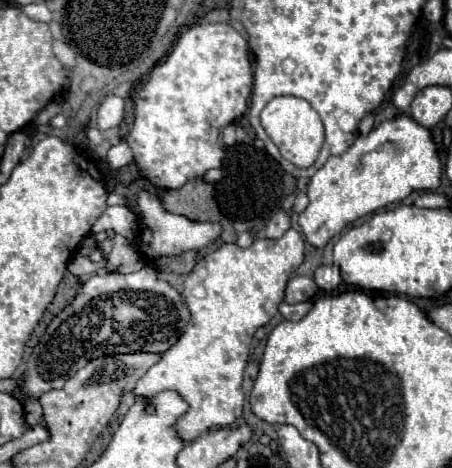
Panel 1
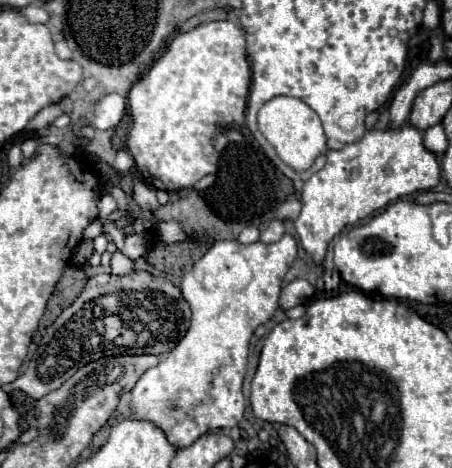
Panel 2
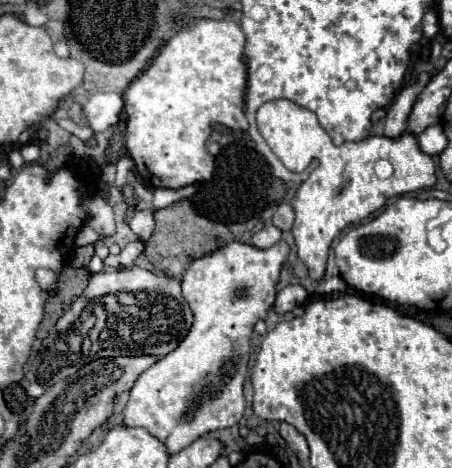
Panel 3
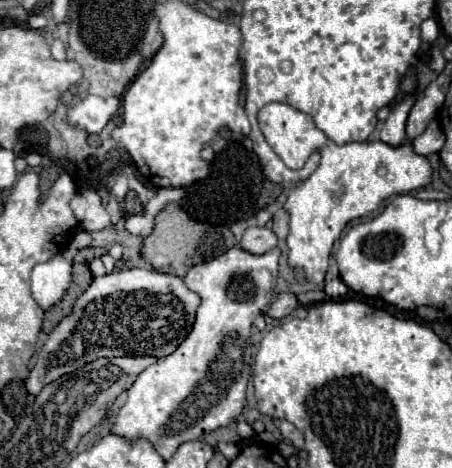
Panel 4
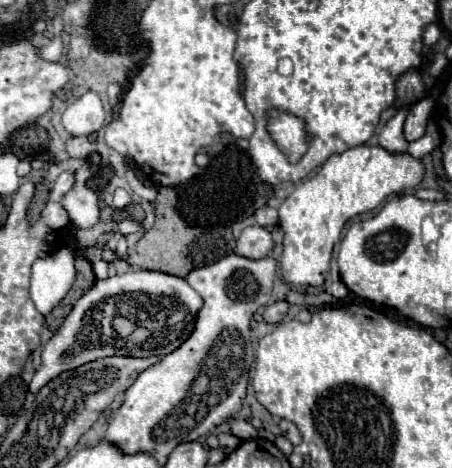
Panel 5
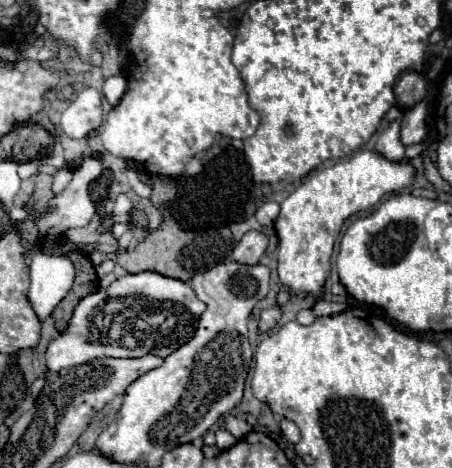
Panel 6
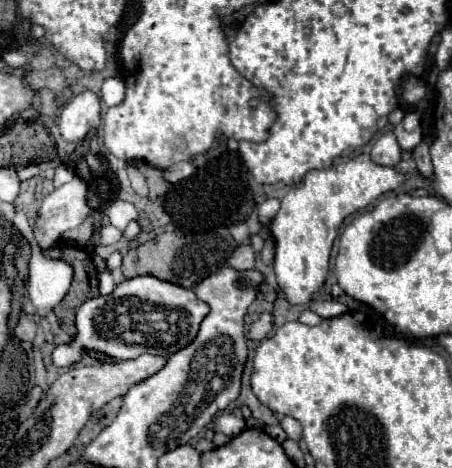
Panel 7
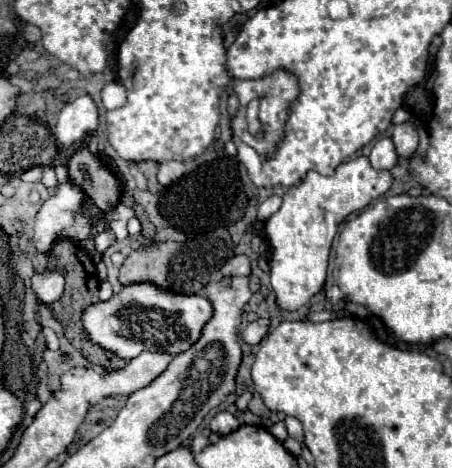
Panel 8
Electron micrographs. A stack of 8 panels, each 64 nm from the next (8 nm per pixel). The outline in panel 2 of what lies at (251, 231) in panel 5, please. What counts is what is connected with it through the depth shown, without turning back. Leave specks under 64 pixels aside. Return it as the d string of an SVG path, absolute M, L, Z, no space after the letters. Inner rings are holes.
M272 220L262 232L260 232L260 242L264 244L272 244L272 242L278 242L280 238L284 236L284 224L278 222L278 220Z

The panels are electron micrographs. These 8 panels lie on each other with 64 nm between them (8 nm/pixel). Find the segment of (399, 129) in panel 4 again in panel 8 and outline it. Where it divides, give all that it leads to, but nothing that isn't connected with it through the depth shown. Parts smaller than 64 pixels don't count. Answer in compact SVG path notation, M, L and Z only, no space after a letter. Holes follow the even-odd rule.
M380 138L372 152L370 152L370 164L374 170L392 170L398 162L398 156L396 156L396 150L394 150L394 144L390 138Z

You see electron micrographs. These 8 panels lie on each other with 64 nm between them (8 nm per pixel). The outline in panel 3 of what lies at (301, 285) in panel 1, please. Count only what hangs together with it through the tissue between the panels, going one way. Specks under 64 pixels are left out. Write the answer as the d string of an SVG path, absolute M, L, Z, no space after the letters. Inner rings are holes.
M286 286L284 290L278 292L272 310L276 314L286 314L292 312L296 306L304 306L306 300L308 300L308 292L302 286Z

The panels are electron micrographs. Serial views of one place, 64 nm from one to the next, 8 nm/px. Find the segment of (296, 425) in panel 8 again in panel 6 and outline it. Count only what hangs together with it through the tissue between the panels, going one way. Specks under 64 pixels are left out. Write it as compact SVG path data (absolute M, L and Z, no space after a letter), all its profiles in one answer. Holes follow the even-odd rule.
M282 420L280 422L280 430L282 430L282 436L290 442L290 444L296 444L298 440L300 440L300 430L298 430L298 426L292 422L292 420Z

